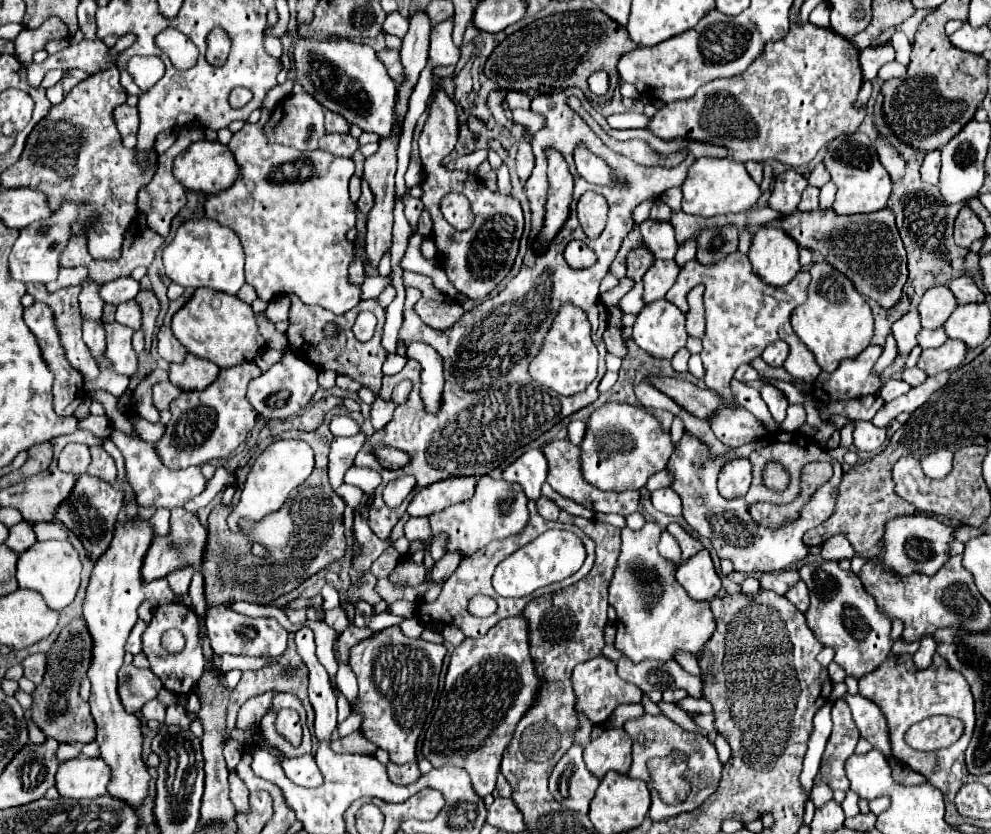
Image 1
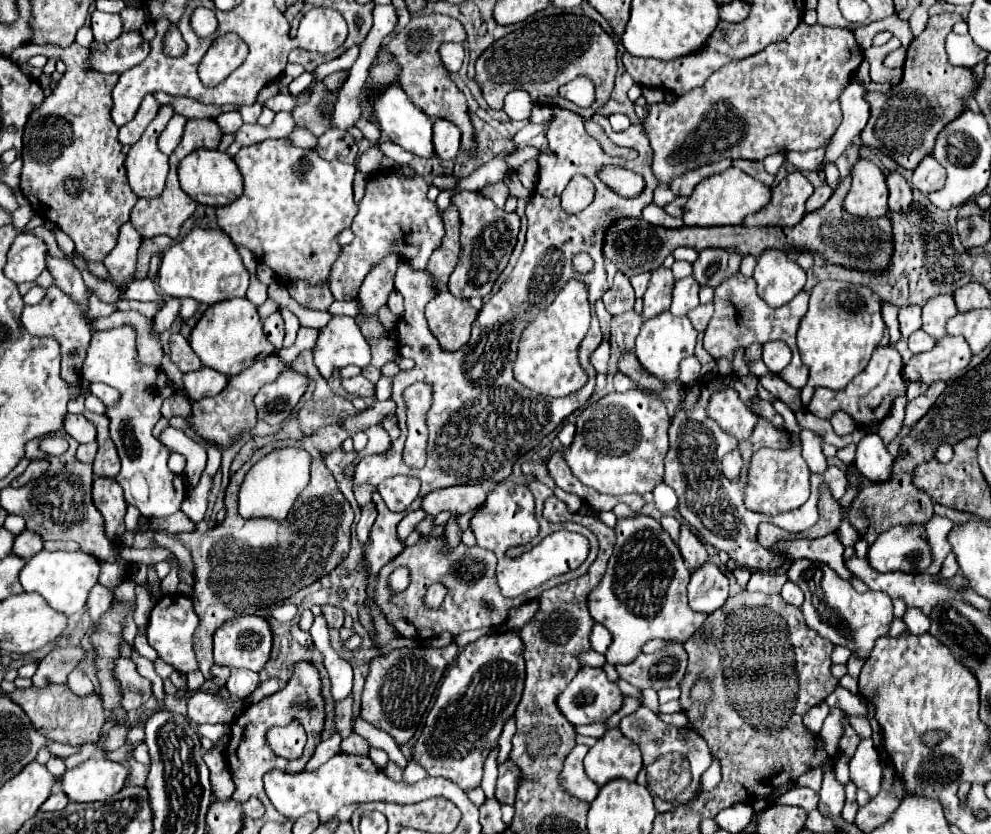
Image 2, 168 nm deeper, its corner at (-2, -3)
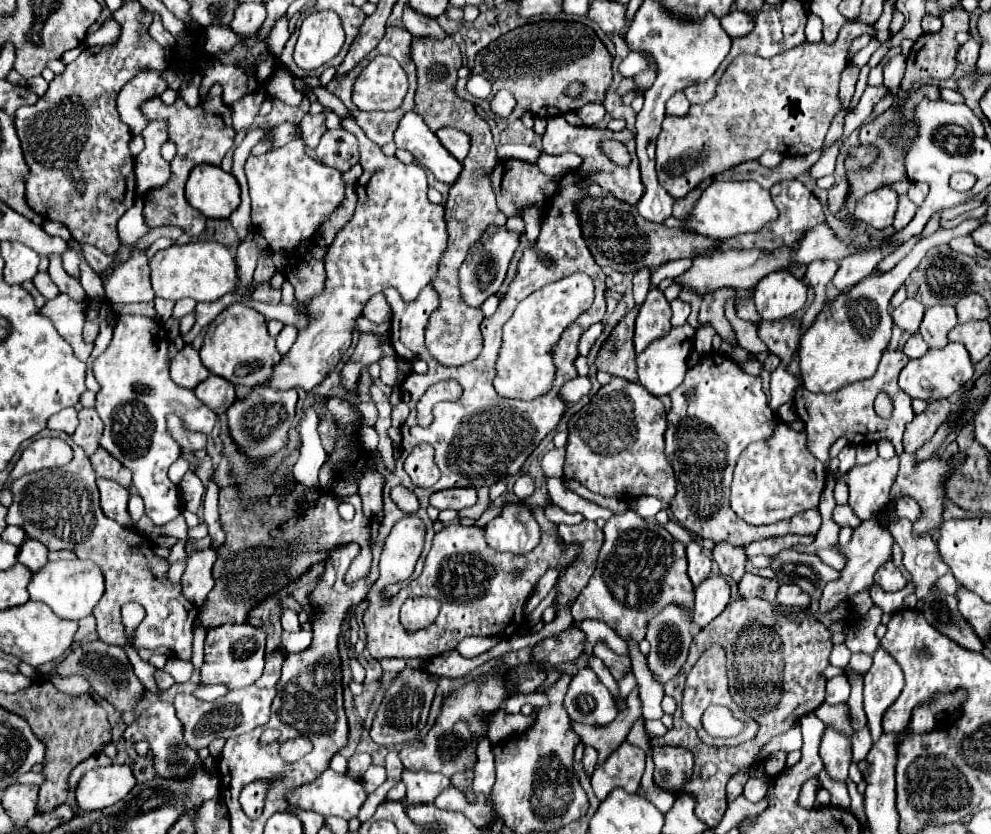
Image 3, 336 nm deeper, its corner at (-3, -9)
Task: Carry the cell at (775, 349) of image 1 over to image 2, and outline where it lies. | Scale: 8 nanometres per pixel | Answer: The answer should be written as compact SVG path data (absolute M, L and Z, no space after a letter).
M783 341L768 342L763 345L762 360L768 371L780 373L790 363L790 347Z

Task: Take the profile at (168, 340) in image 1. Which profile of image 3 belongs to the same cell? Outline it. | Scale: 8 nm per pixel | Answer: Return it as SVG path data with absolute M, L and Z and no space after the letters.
M185 345L171 363L171 379L181 387L195 389L207 377L209 369L203 367L199 353L191 345Z

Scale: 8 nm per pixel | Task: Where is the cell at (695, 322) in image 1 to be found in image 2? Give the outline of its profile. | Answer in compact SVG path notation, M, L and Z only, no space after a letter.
M712 303L698 305L696 309L692 309L688 313L688 319L692 321L692 325L694 325L696 331L704 331L708 327L708 321L712 319L712 313L714 313L714 305Z

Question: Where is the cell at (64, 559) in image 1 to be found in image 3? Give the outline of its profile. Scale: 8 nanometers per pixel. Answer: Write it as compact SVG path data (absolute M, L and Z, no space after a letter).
M73 559L73 561L47 561L45 567L41 567L41 571L33 573L27 591L31 595L33 601L41 601L45 605L51 607L51 611L55 615L59 615L61 619L83 619L87 615L91 615L93 607L97 605L97 601L101 599L105 585L103 585L103 573L101 569L93 563L93 561L81 561L81 559Z

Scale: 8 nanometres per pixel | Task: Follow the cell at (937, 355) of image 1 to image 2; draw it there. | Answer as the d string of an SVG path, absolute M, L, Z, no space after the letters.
M942 337L930 351L912 355L904 365L908 381L922 381L932 385L934 381L952 381L960 371L968 367L972 351L964 337Z

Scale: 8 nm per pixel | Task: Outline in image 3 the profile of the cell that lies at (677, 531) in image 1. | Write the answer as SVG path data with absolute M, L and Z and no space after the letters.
M691 541L685 547L687 547L687 561L689 561L689 579L693 581L693 585L699 585L711 573L711 559L705 555L705 551L697 541Z

